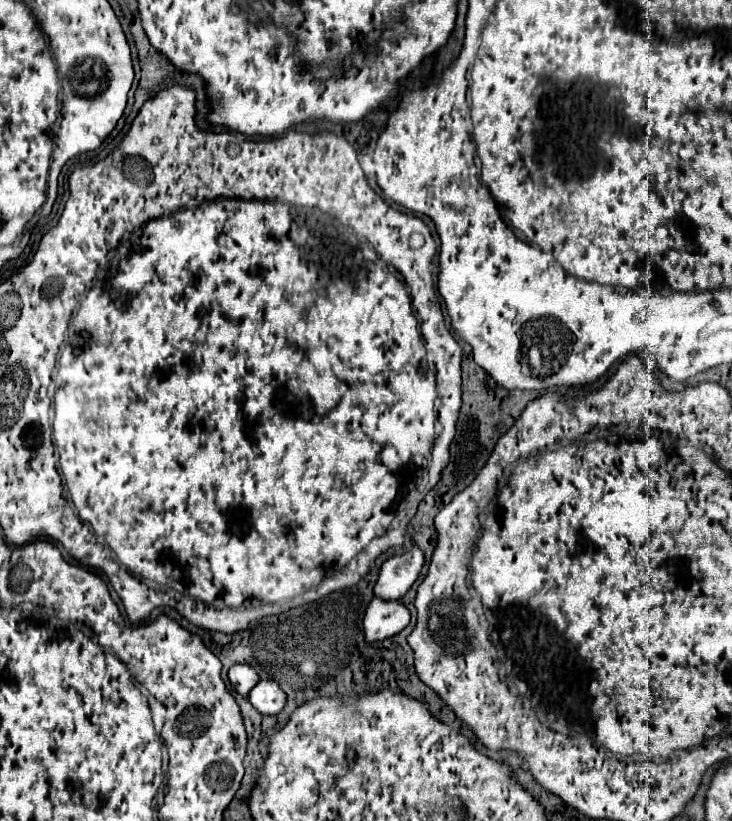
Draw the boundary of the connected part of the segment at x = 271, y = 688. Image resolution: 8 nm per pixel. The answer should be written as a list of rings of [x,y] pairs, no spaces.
[[[261,680],[249,694],[249,702],[259,714],[275,716],[285,708],[285,692],[271,680]]]

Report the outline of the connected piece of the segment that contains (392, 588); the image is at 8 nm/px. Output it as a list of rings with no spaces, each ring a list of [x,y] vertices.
[[[417,544],[409,552],[403,552],[399,556],[389,556],[379,570],[375,596],[387,600],[403,598],[405,592],[411,588],[411,584],[419,578],[423,564],[425,564],[425,554]]]

